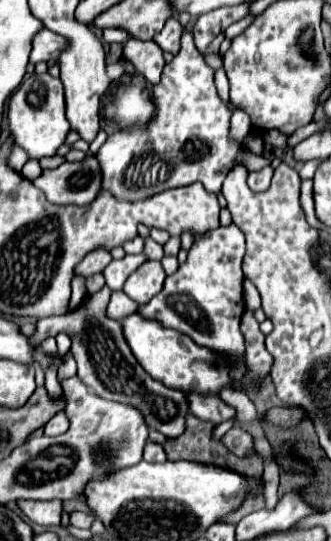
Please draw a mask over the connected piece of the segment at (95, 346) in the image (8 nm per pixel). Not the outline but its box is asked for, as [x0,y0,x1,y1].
[30,287,191,437]

